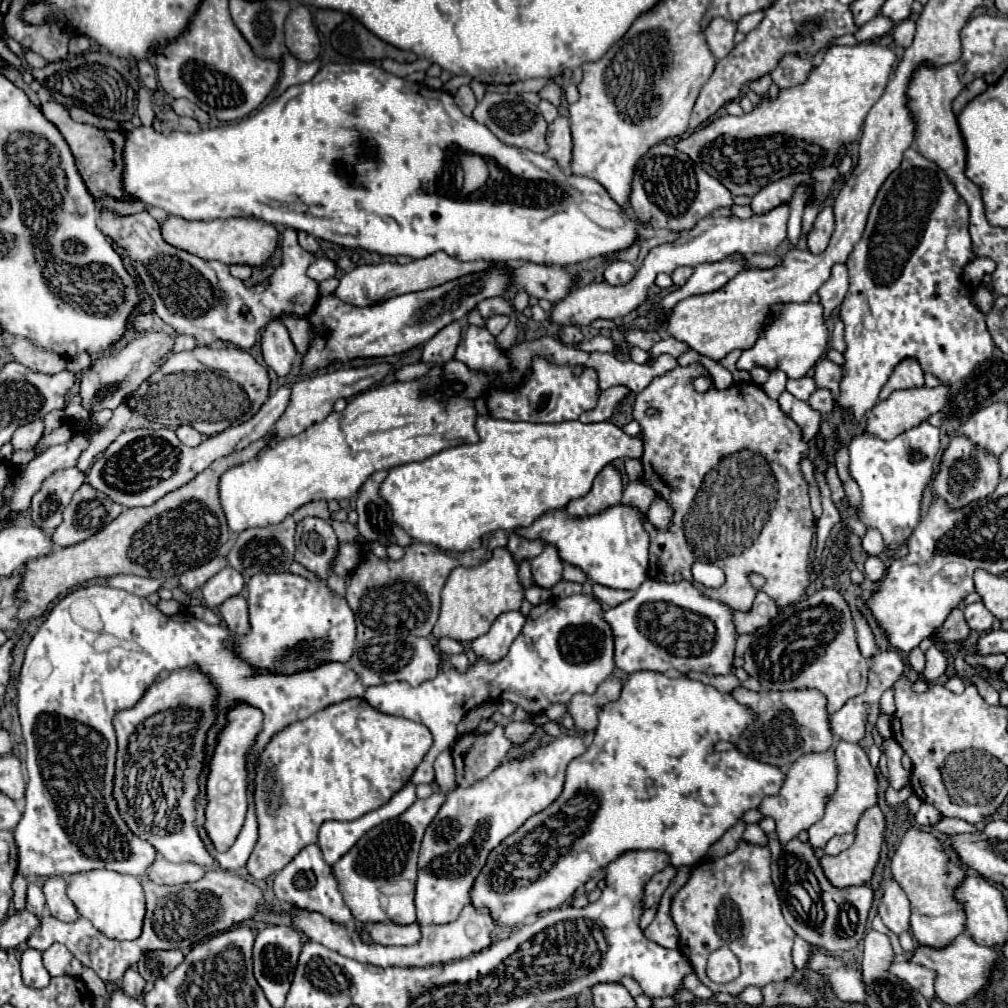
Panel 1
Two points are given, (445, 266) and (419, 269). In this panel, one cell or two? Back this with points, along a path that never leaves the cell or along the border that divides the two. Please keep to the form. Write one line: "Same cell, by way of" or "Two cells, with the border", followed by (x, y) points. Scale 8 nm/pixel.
Same cell, by way of (432, 263)

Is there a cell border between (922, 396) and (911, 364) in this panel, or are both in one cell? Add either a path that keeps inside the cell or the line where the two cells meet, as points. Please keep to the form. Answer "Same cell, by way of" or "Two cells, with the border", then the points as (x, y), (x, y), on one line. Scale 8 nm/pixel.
Two cells, with the border (878, 400), (887, 399), (887, 397), (889, 397), (889, 395), (892, 395), (895, 391), (914, 389), (917, 387), (924, 386)

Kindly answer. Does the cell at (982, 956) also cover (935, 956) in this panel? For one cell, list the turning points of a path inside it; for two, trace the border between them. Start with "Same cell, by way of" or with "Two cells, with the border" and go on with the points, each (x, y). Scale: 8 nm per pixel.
Same cell, by way of (958, 950)

